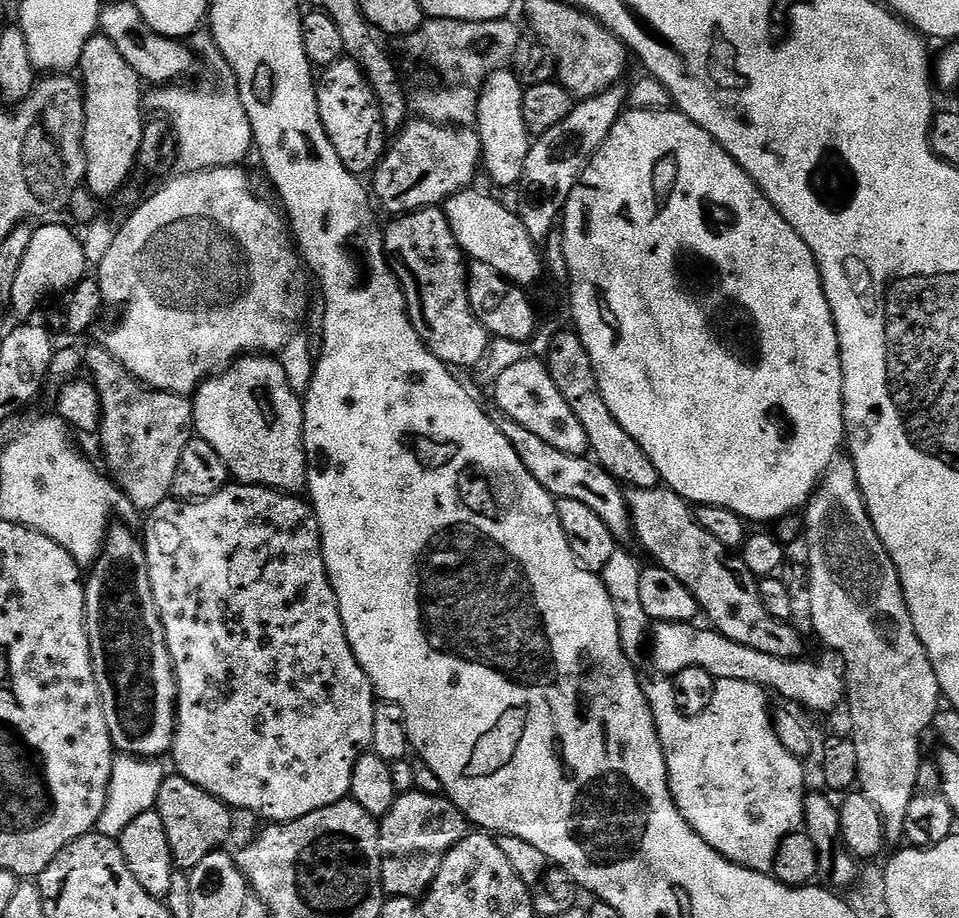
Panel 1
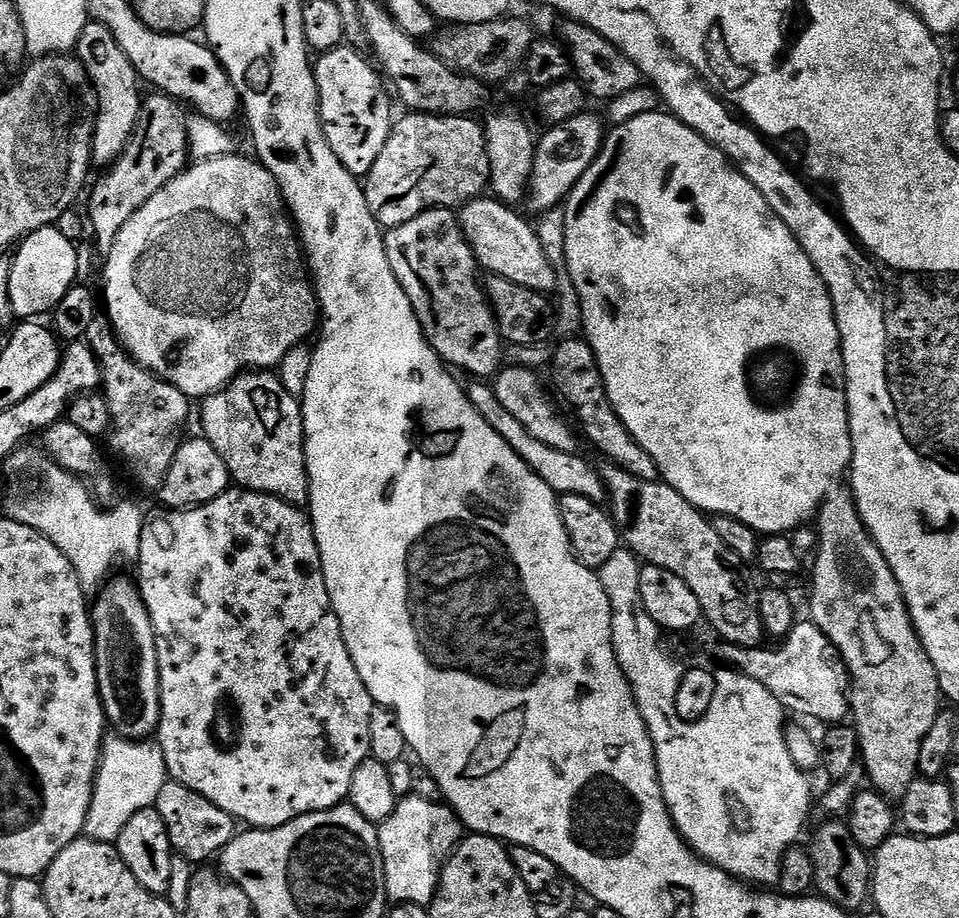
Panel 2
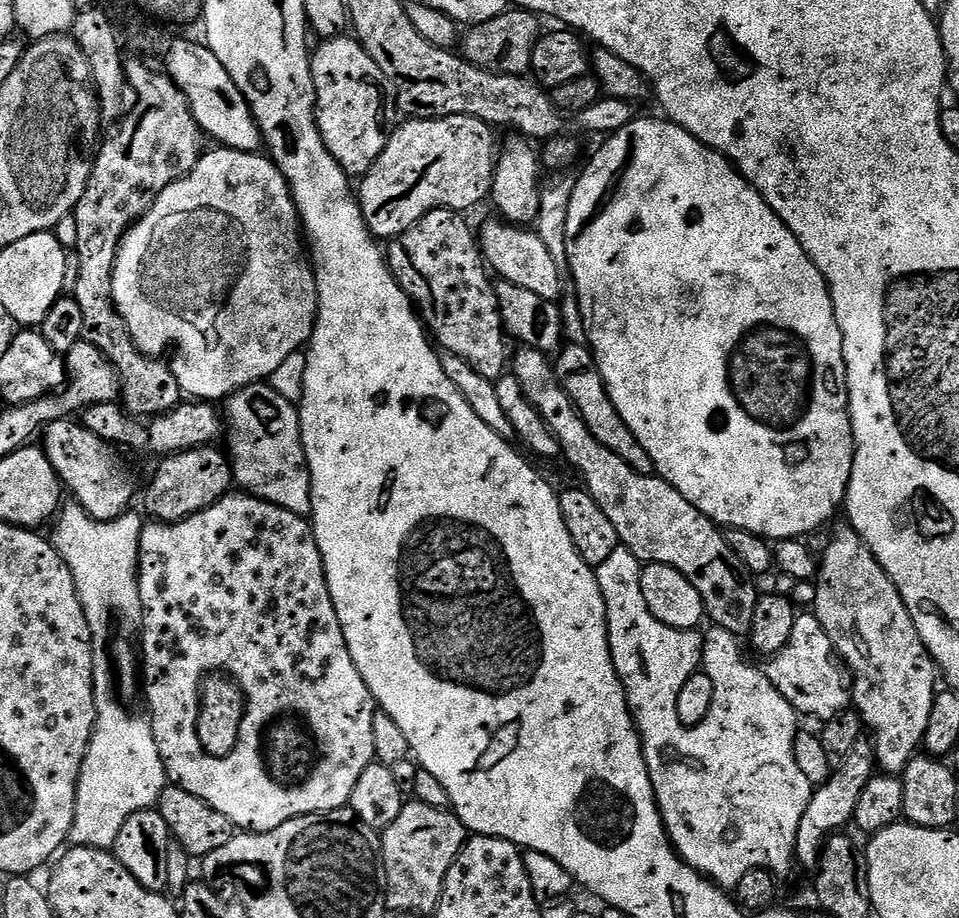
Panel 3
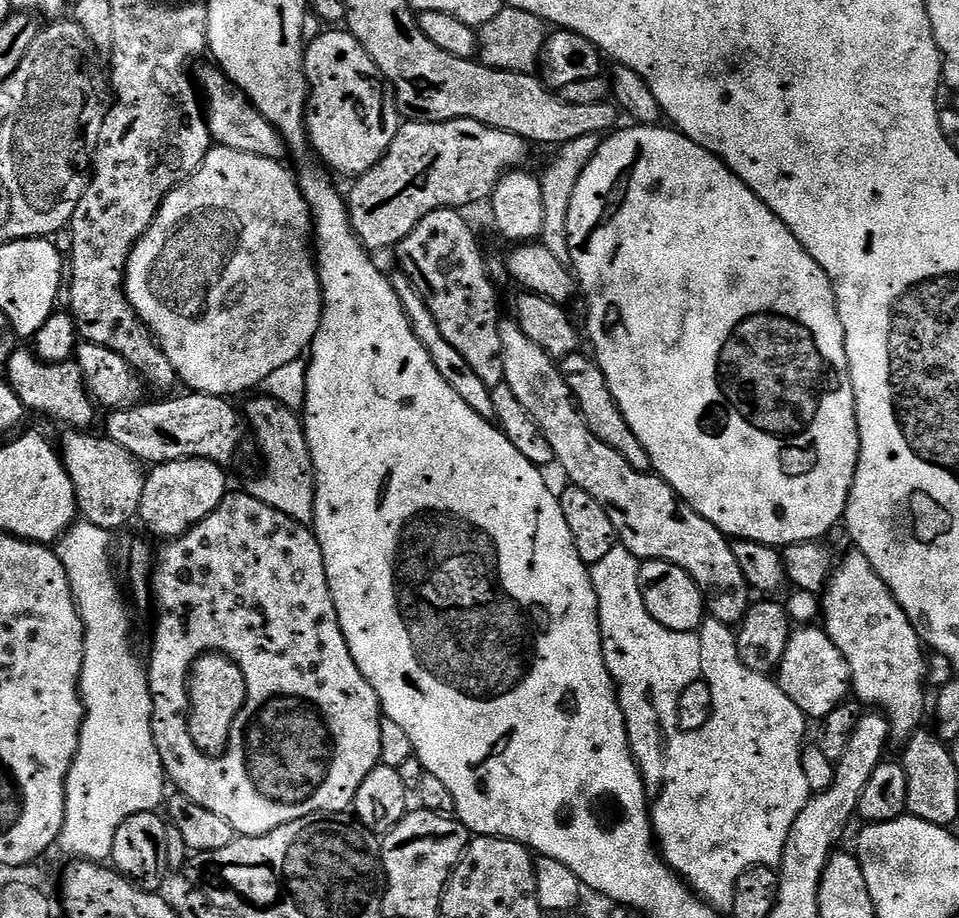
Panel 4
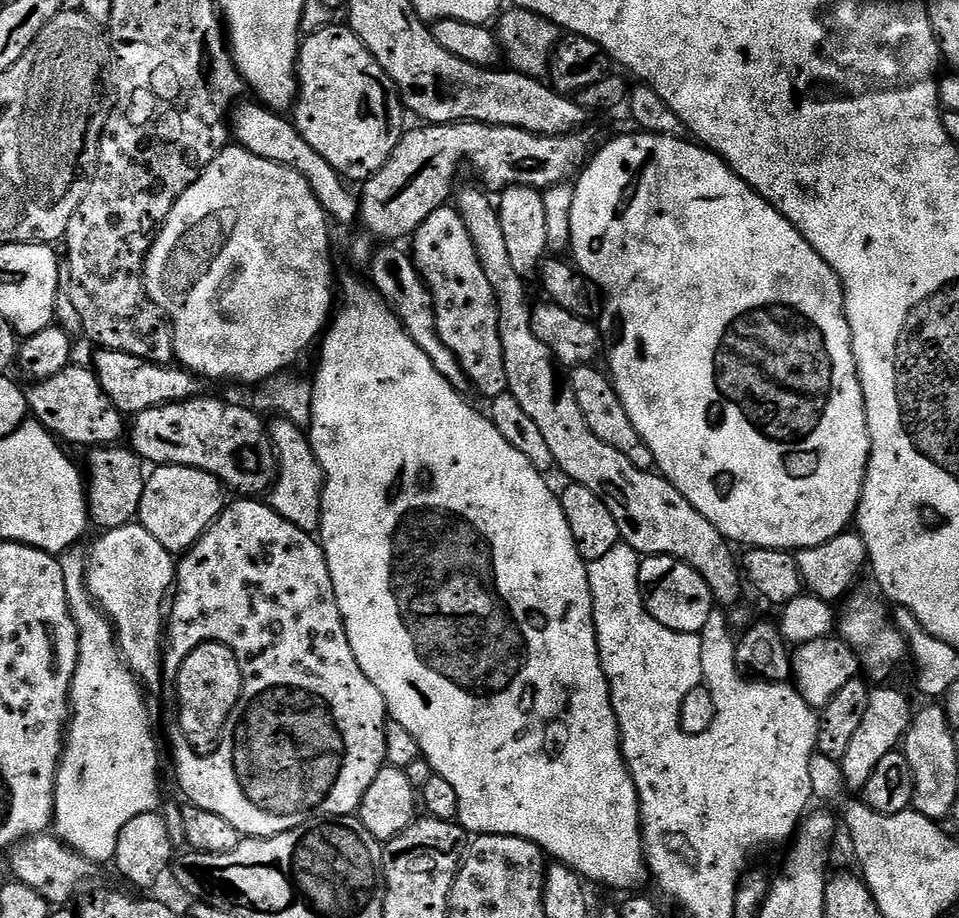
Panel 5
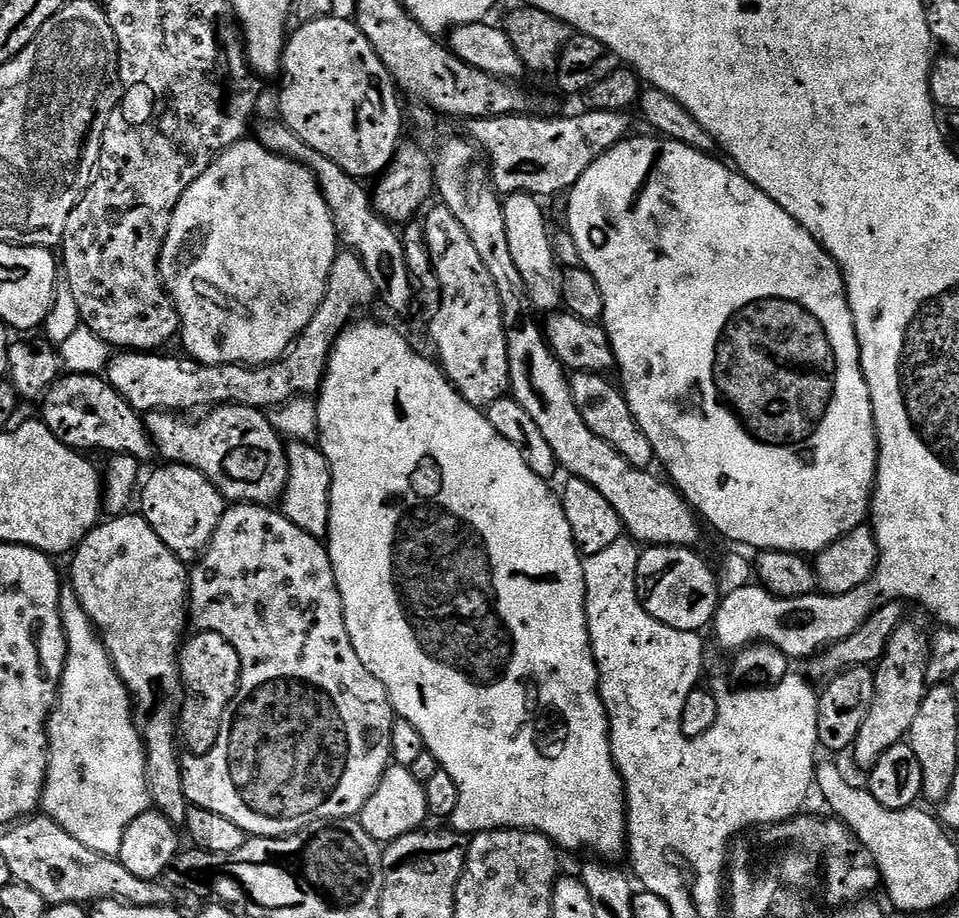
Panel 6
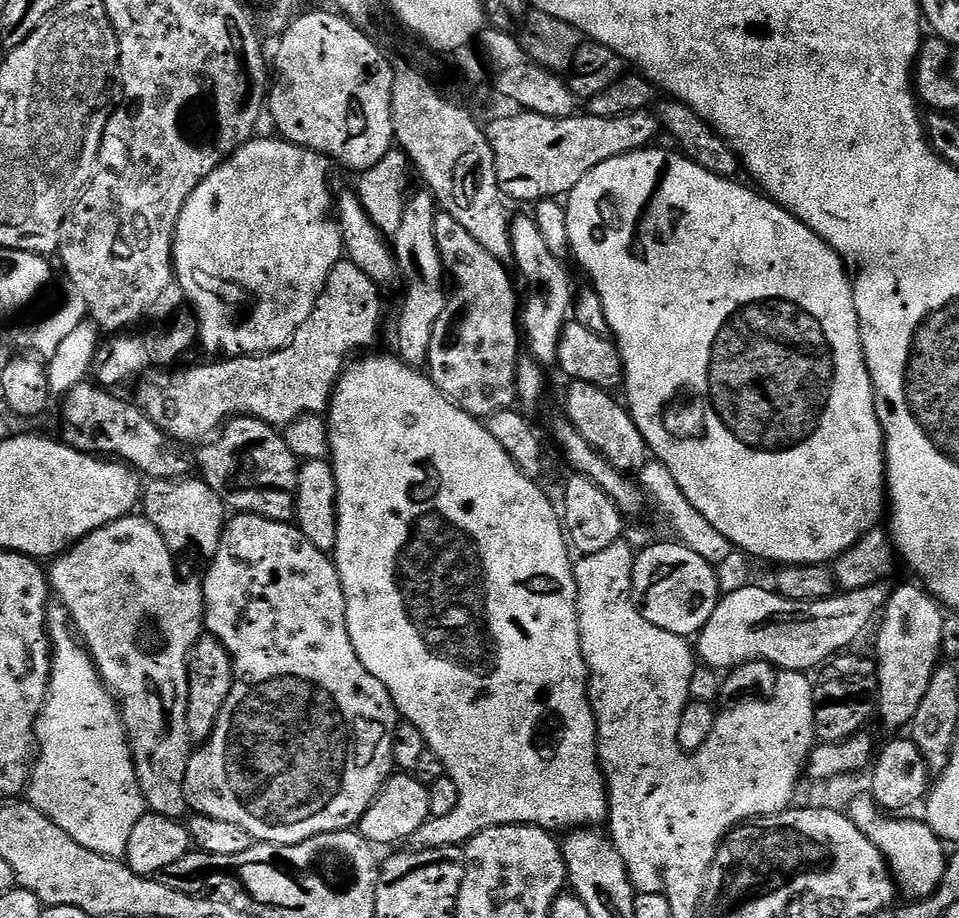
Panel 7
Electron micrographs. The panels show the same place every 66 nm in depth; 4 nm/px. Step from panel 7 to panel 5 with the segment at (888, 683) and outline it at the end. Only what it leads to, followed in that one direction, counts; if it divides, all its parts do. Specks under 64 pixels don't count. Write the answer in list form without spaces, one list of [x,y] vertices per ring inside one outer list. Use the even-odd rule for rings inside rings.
[[[876,686],[871,689],[870,702],[866,702],[866,714],[862,717],[857,732],[850,737],[850,746],[846,749],[846,754],[839,760],[845,785],[849,789],[862,790],[866,786],[866,782],[870,782],[870,774],[874,774],[874,766],[879,766],[882,758],[886,758],[886,754],[897,751],[901,747],[904,736],[908,729],[912,727],[914,707],[912,708],[911,702],[908,701],[907,694],[900,688],[884,687],[888,686]]]

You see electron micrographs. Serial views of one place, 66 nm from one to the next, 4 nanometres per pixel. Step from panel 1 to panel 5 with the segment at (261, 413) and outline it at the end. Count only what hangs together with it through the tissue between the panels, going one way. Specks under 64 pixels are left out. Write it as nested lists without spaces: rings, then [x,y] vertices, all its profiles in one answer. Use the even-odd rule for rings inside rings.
[[[273,419],[267,425],[268,439],[276,453],[277,477],[266,496],[266,502],[286,522],[294,522],[298,530],[313,534],[320,531],[320,507],[324,493],[324,471],[312,449],[312,441],[288,420]]]

